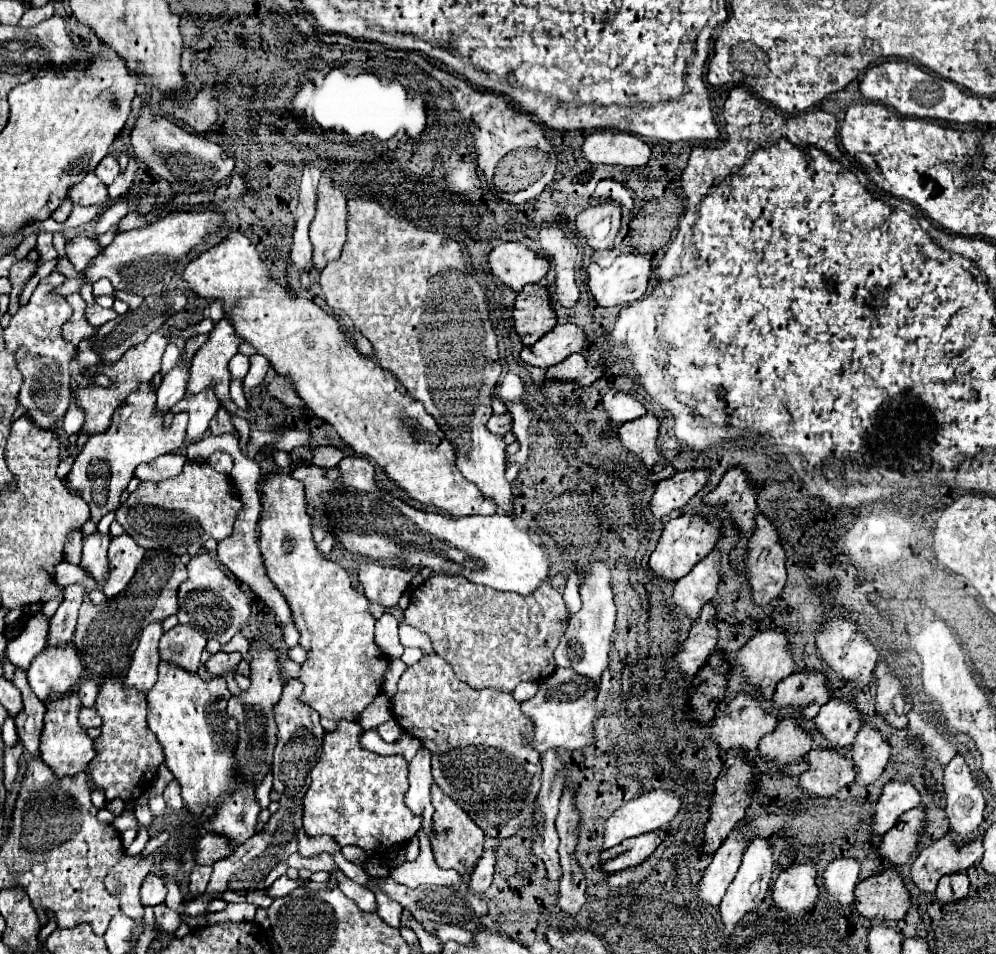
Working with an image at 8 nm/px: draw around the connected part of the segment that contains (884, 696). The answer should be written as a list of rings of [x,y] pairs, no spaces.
[[[884,658],[878,662],[876,680],[878,680],[876,712],[880,712],[894,728],[904,728],[908,724],[908,718],[906,716],[898,716],[894,706],[892,706],[892,700],[896,698],[896,694],[900,694],[904,690],[904,682],[898,676],[892,674],[892,670],[888,668]]]

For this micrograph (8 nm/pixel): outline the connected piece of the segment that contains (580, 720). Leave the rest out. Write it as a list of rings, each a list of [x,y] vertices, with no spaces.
[[[556,668],[556,672],[540,684],[540,690],[534,698],[522,702],[522,712],[536,722],[536,734],[530,740],[532,746],[542,754],[548,748],[570,748],[578,750],[594,742],[594,724],[596,724],[596,696],[598,686],[586,676],[576,674],[572,668]]]

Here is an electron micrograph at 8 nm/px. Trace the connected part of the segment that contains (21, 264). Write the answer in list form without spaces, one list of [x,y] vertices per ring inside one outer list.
[[[22,258],[22,260],[16,260],[10,268],[10,282],[12,282],[12,292],[10,292],[10,312],[18,310],[18,300],[20,300],[20,294],[24,290],[24,286],[32,274],[36,272],[36,262],[30,262],[28,258]]]

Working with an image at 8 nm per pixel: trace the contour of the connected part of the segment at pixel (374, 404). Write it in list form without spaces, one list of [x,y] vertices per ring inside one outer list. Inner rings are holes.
[[[230,232],[222,244],[188,264],[184,280],[198,296],[222,300],[236,334],[256,346],[258,354],[264,354],[278,374],[288,374],[314,416],[330,422],[356,454],[374,460],[412,500],[444,510],[454,518],[496,514],[496,504],[484,498],[476,484],[468,482],[456,468],[456,452],[436,420],[414,416],[414,408],[424,408],[424,404],[414,400],[392,372],[384,372],[362,356],[348,342],[334,316],[310,300],[290,296],[272,280],[268,270],[254,244],[244,234]],[[402,456],[412,464],[402,464]]]

